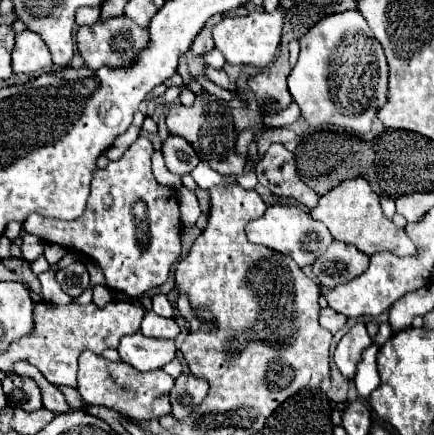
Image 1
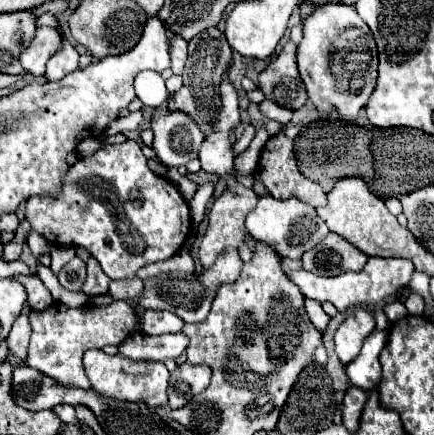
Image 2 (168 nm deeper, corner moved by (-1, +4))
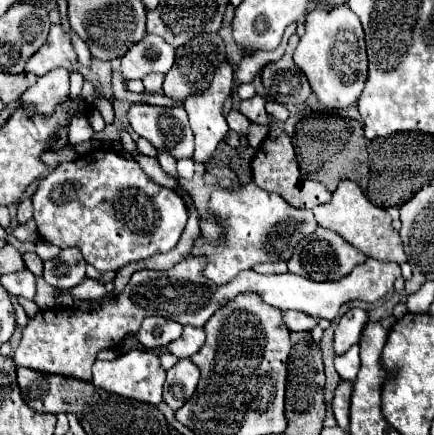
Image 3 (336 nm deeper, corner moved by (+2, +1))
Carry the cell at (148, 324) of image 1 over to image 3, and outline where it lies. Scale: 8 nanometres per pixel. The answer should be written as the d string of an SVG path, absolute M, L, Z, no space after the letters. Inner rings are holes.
M146 317L142 321L142 327L138 331L138 341L148 347L166 347L170 341L178 339L182 335L182 325L166 319L166 317Z

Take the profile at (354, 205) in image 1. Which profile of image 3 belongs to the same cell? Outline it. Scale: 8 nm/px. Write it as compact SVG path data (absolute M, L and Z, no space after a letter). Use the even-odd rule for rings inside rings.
M348 179L340 181L338 189L332 193L332 199L326 205L320 205L314 209L314 217L320 227L340 233L340 237L344 237L350 245L354 245L366 257L380 259L380 261L396 261L396 263L408 261L402 239L400 239L398 231L392 227L392 219L386 213L386 209L372 205L364 197L358 183L354 183L354 181L348 181Z

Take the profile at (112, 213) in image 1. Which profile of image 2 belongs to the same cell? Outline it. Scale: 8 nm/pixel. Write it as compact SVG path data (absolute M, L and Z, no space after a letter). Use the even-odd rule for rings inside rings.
M137 142L107 144L69 166L57 196L31 196L27 200L31 228L51 244L83 246L113 278L135 278L135 272L151 262L167 260L179 252L189 228L189 204L173 182L159 178L147 166Z

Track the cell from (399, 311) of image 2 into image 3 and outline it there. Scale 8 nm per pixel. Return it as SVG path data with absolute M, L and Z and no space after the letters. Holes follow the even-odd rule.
M348 309L334 331L334 351L336 355L344 355L354 343L360 341L360 335L368 323L368 311L364 309Z

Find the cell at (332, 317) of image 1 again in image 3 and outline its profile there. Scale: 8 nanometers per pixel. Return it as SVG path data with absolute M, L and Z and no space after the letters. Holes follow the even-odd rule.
M284 311L284 321L290 331L312 331L316 327L316 319L302 311Z

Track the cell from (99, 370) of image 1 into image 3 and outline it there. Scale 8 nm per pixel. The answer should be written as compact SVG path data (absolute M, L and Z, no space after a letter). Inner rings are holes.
M140 349L128 351L116 357L114 361L94 361L94 367L92 367L92 385L96 385L98 389L104 389L120 397L152 403L152 405L158 405L162 401L164 379L166 379L166 371L160 365L160 357Z

